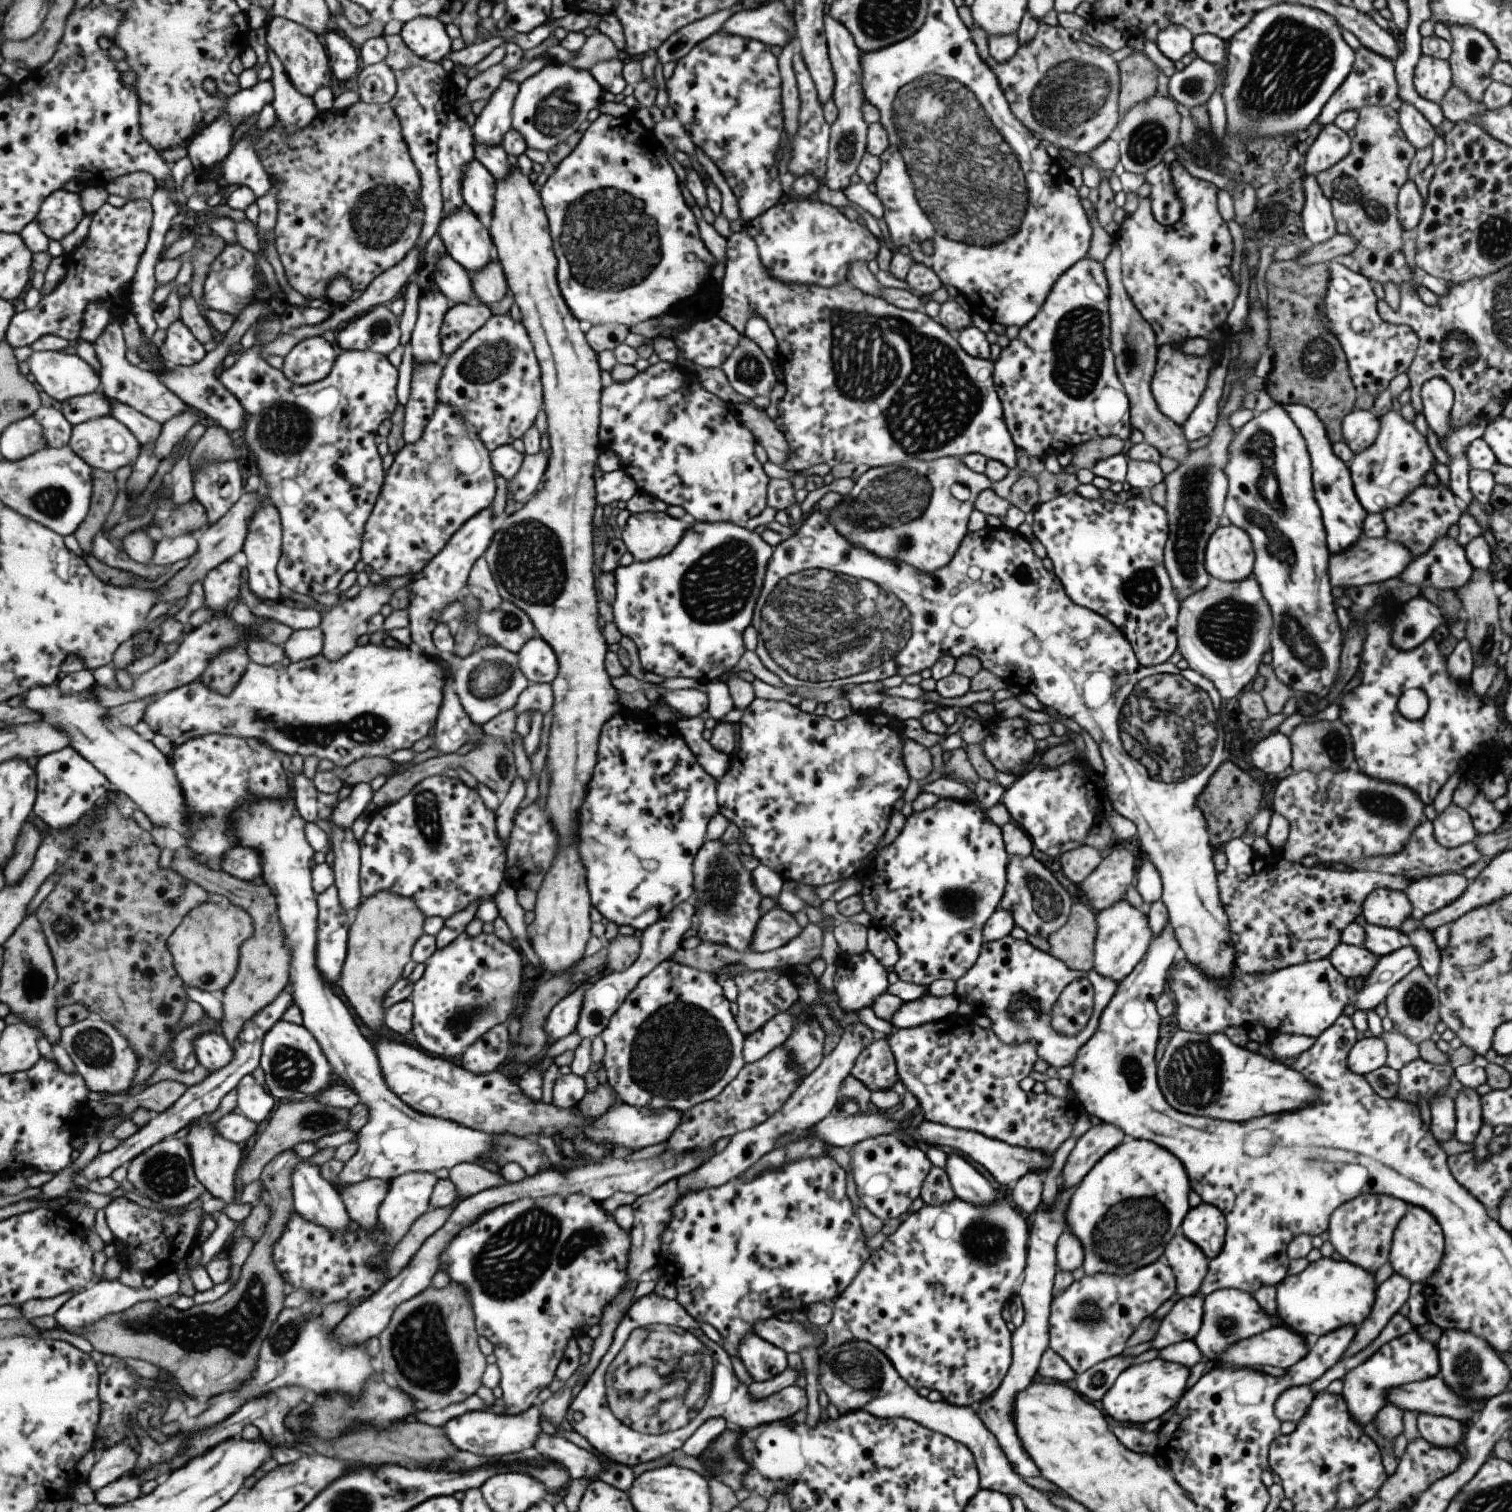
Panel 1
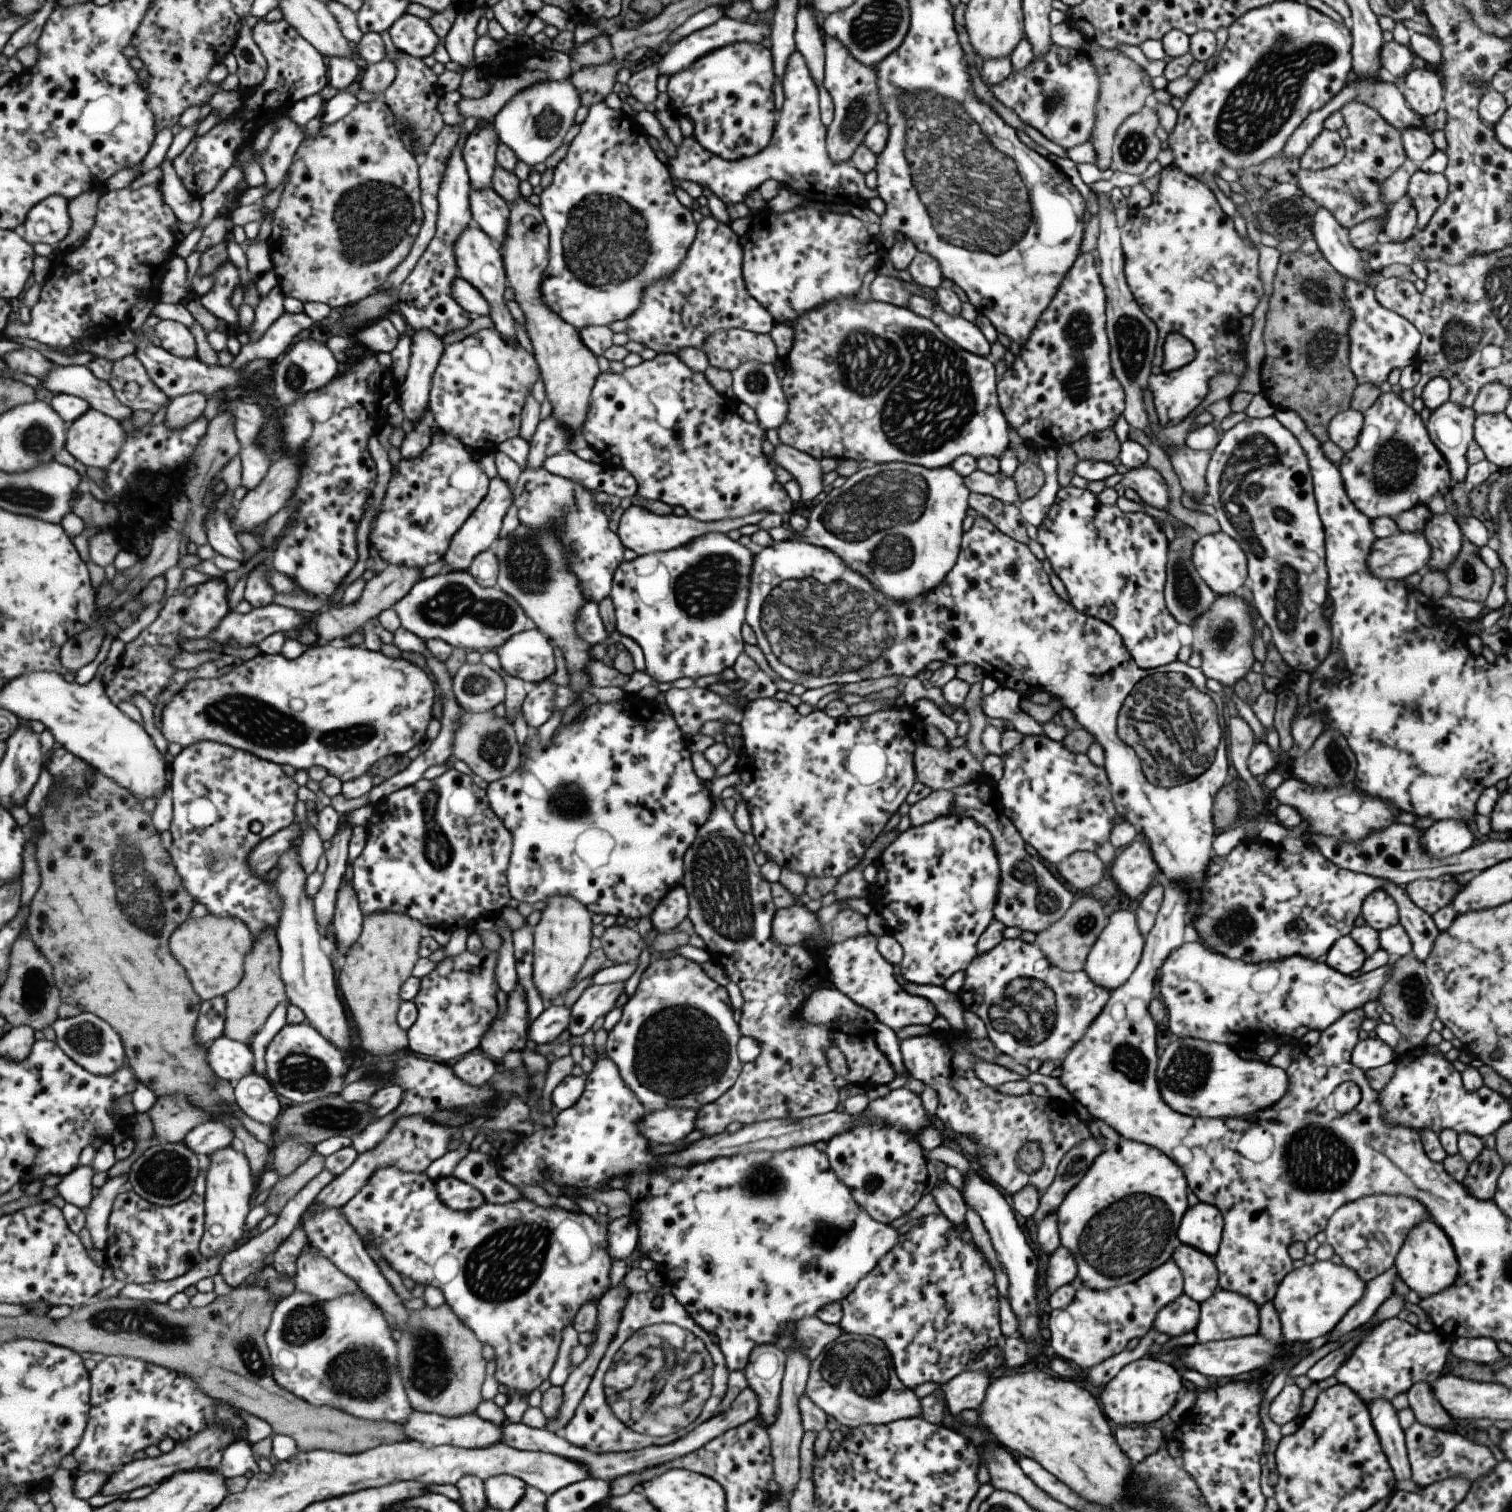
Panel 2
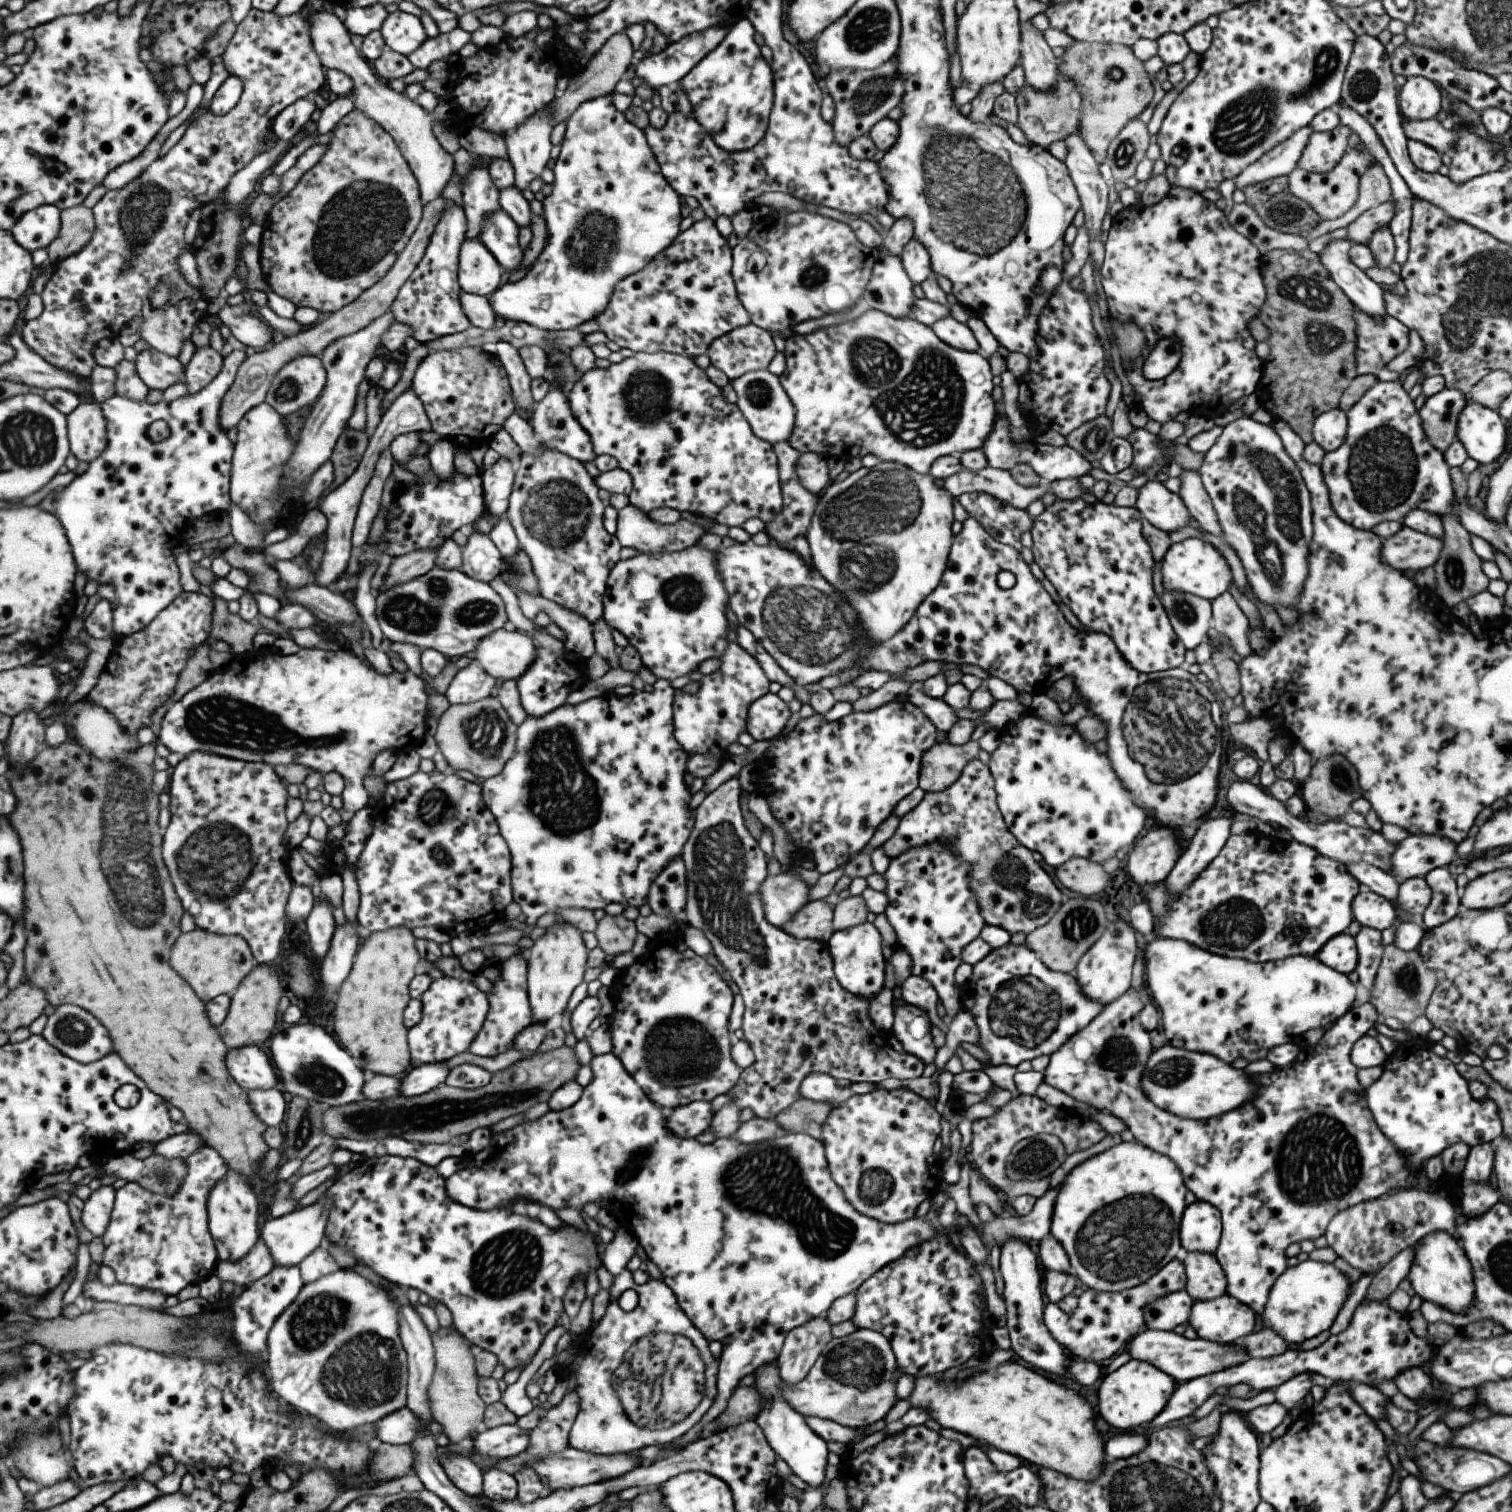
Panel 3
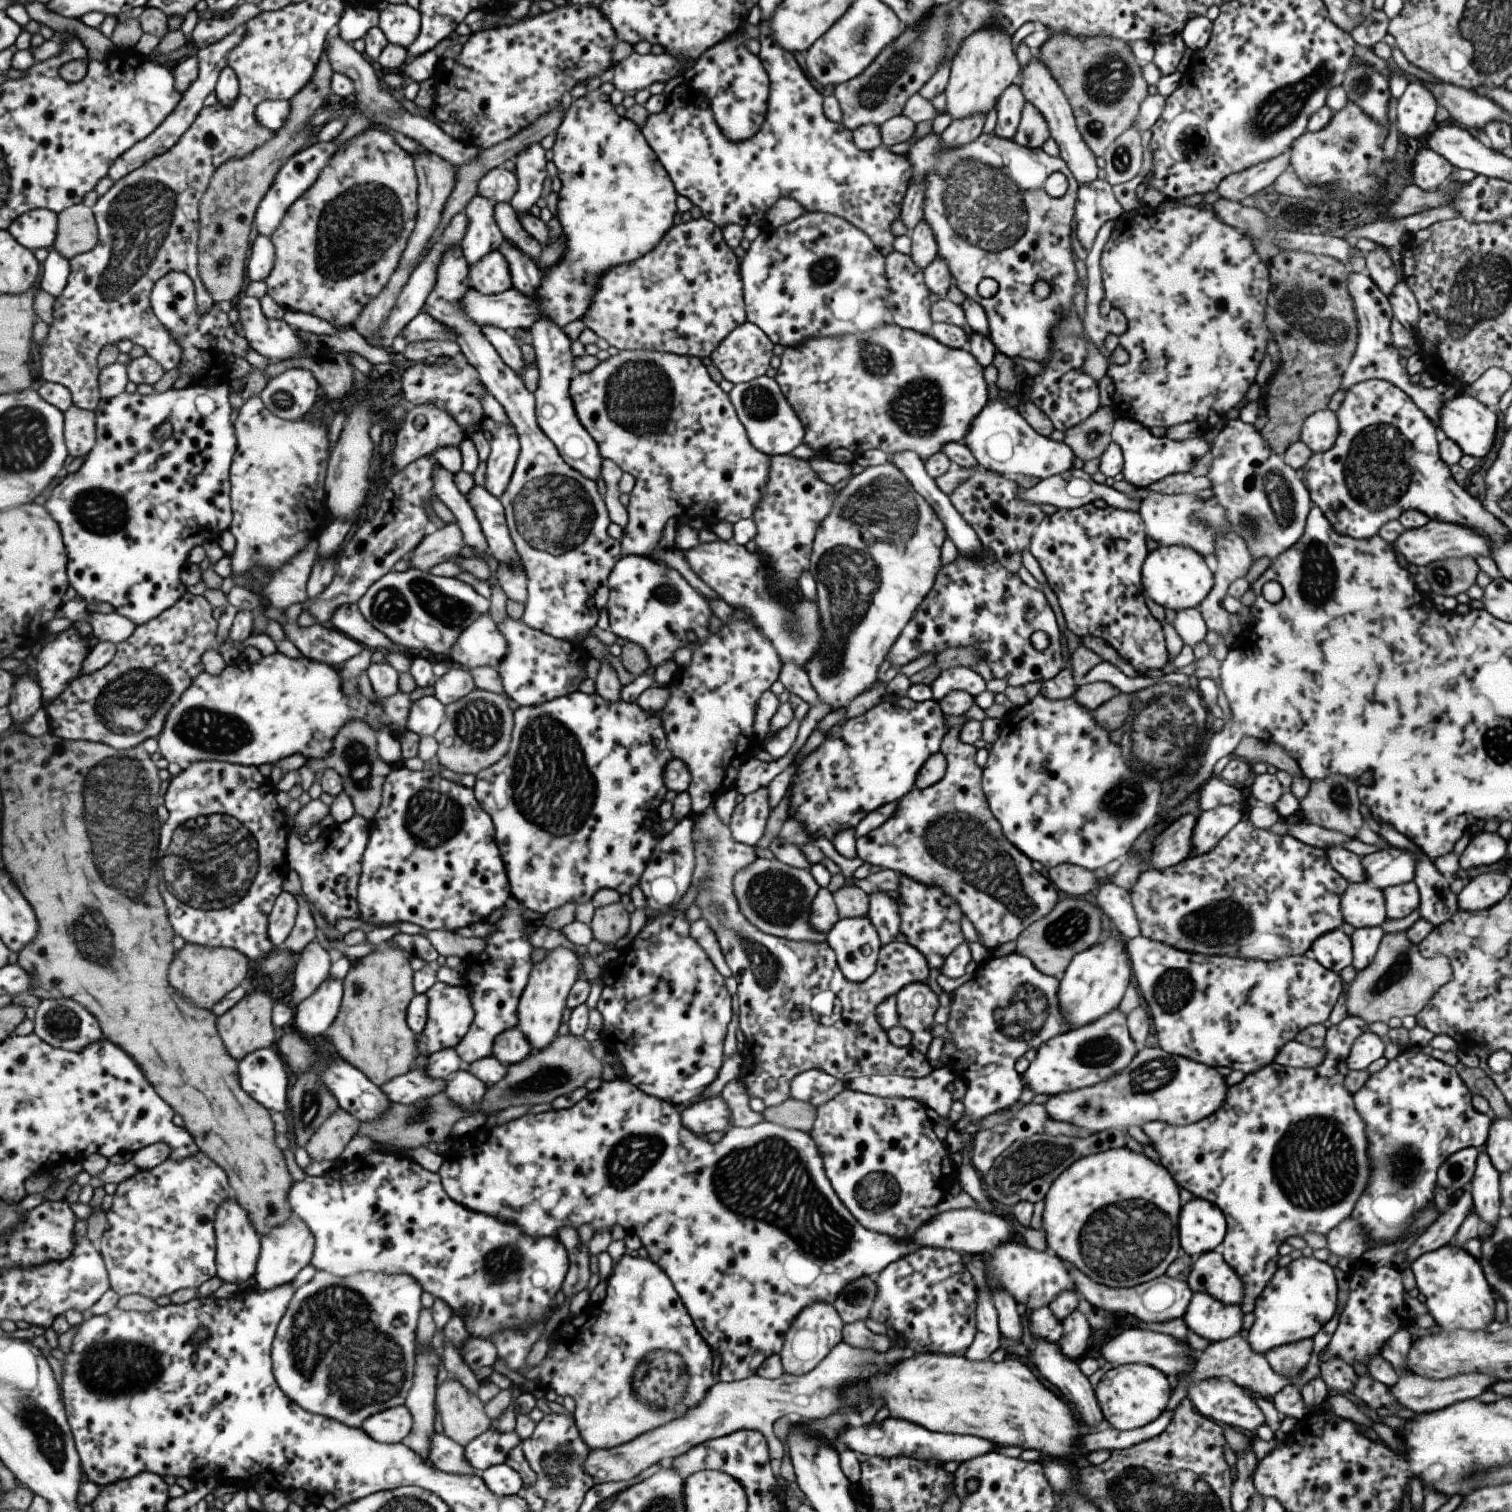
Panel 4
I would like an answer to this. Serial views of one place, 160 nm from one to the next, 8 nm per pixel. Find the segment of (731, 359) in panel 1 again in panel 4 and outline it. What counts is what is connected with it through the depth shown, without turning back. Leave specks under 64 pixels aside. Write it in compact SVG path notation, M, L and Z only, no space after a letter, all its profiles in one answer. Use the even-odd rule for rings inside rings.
M761 375L744 383L735 383L727 393L749 442L770 457L789 455L802 442L804 430L796 411L789 406L774 378Z

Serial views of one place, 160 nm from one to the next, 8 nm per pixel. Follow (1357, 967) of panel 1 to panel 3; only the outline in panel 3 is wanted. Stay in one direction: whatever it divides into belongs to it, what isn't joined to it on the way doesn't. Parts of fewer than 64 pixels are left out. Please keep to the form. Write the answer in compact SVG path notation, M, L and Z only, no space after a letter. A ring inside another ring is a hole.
M1339 933L1331 937L1315 954L1315 958L1344 975L1357 966L1358 954L1353 937Z

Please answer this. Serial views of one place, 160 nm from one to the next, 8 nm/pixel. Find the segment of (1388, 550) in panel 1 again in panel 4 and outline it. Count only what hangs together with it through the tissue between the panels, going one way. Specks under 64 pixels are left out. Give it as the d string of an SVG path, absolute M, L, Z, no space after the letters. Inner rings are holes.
M1427 521L1422 527L1407 529L1399 533L1391 544L1394 553L1403 556L1408 564L1424 568L1429 562L1444 558L1471 557L1489 555L1490 547L1481 535L1465 527L1442 523L1441 521Z

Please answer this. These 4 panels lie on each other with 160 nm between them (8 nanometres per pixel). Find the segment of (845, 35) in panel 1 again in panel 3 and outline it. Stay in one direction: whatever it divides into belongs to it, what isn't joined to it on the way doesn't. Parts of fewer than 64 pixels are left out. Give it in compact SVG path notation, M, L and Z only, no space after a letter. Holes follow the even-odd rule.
M894 58L874 69L831 69L824 77L825 90L834 102L832 126L834 141L846 147L852 140L867 135L868 130L891 108L895 108L903 94L903 83L898 76Z

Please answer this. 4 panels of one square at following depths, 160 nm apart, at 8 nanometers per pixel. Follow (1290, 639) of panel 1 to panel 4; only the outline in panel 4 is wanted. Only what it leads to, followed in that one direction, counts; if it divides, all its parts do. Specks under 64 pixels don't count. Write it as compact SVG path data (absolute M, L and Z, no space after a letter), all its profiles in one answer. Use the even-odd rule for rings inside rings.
M1239 418L1226 420L1209 445L1212 460L1204 474L1209 479L1212 498L1224 509L1224 520L1228 526L1245 541L1253 562L1265 556L1271 564L1271 561L1275 561L1281 553L1291 548L1304 533L1304 524L1313 506L1299 472L1287 466L1282 455L1270 449L1259 430Z

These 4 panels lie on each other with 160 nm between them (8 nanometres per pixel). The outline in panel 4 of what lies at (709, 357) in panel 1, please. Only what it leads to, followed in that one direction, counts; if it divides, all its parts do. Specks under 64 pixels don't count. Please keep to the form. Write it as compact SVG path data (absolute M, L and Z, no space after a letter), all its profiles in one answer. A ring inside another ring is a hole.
M746 320L736 329L731 330L727 336L724 336L723 340L720 340L719 344L710 352L709 357L712 365L721 373L722 378L734 385L765 374L773 355L771 352L773 345L758 326Z

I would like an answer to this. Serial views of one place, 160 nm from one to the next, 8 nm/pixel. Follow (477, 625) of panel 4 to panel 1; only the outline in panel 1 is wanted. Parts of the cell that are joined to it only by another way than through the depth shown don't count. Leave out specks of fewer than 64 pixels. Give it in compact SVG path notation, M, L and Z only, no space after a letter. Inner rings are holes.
M534 635L515 653L517 666L529 683L547 683L555 678L558 670L553 650L538 636Z

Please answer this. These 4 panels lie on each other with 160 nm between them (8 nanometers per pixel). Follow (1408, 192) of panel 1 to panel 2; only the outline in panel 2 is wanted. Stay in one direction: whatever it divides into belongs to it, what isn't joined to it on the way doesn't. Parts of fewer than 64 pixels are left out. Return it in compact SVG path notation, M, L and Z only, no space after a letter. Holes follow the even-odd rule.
M1400 196L1388 208L1382 228L1383 239L1401 242L1411 236L1416 226L1416 210L1410 196Z

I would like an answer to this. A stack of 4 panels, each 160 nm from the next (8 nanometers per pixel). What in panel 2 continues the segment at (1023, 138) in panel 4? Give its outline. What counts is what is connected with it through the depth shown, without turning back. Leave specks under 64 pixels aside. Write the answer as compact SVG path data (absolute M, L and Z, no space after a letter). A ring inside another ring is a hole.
M1051 43L1042 57L1034 58L1021 70L1011 71L989 90L1003 106L1011 108L1023 124L1032 126L1047 140L1067 150L1090 137L1096 121L1099 86L1096 68L1084 50Z

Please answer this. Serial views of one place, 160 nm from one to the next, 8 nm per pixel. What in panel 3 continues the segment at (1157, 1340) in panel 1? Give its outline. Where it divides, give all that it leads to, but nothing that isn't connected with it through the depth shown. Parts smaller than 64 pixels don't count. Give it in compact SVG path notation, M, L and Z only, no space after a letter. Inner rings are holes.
M1184 1288L1149 1303L1144 1306L1146 1328L1154 1331L1171 1331L1175 1326L1187 1323L1193 1303Z

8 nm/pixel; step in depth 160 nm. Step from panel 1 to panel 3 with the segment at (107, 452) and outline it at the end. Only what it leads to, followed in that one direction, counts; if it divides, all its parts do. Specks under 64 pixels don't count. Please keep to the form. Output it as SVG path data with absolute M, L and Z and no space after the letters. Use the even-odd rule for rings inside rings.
M83 401L69 416L72 454L79 460L93 462L108 449L108 418L100 402Z

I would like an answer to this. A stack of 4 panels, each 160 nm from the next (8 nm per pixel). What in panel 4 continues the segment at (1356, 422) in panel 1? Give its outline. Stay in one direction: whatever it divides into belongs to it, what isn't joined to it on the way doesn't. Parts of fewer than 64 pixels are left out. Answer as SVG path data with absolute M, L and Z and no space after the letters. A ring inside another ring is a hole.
M1315 411L1302 422L1300 440L1312 453L1322 453L1333 446L1339 432L1334 411Z

